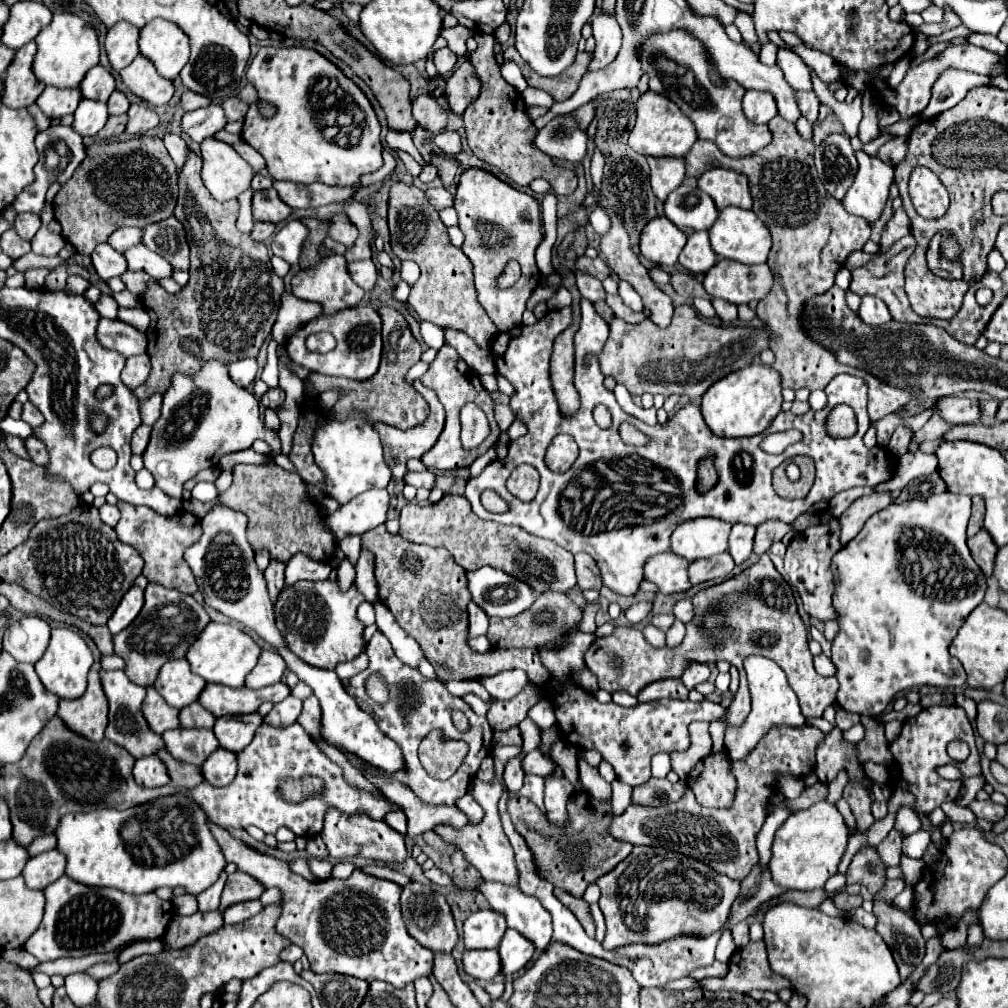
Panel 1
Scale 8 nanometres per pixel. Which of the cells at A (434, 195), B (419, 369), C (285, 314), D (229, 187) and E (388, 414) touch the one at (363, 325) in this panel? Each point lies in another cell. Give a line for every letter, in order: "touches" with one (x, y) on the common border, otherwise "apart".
A: apart
B: apart
C: touches (302, 326)
D: apart
E: touches (381, 349)

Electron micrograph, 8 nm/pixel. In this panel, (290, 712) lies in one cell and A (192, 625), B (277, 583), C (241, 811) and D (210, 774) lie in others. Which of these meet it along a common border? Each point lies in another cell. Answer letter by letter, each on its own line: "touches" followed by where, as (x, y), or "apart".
A: apart
B: apart
C: touches (278, 726)
D: apart

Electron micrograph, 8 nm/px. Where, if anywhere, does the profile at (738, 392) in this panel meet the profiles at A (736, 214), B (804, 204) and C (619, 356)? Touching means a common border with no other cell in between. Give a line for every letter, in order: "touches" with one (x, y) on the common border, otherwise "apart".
A: apart
B: touches (779, 374)
C: touches (726, 376)

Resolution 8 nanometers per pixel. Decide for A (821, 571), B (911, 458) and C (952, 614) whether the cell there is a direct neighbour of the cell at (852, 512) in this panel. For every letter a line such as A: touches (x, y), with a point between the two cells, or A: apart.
A: touches (840, 532)
B: touches (882, 491)
C: touches (865, 523)

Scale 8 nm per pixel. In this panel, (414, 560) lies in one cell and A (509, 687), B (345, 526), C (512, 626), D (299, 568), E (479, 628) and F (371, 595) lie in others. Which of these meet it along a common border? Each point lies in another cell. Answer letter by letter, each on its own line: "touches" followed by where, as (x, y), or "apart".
A: touches (508, 670)
B: touches (372, 528)
C: touches (515, 646)
D: apart
E: touches (468, 618)
F: touches (374, 569)

